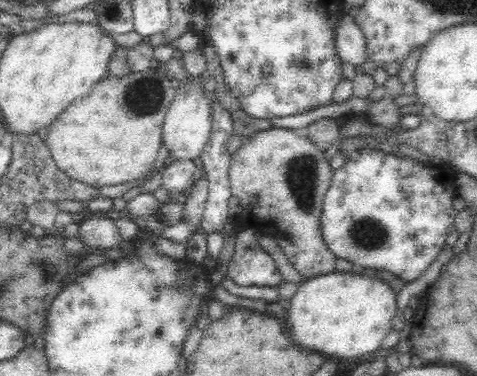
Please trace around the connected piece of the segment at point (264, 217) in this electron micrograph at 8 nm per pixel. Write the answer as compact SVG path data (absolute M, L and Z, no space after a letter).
M274 127L260 131L245 139L242 146L231 155L231 192L234 197L240 199L241 207L244 207L233 219L241 229L256 227L258 231L258 223L264 225L264 231L268 231L268 235L272 235L278 241L290 263L306 279L332 273L337 257L330 252L321 232L321 208L332 176L333 169L330 168L330 162L324 158L324 151L314 145L308 137L298 137L290 129Z

